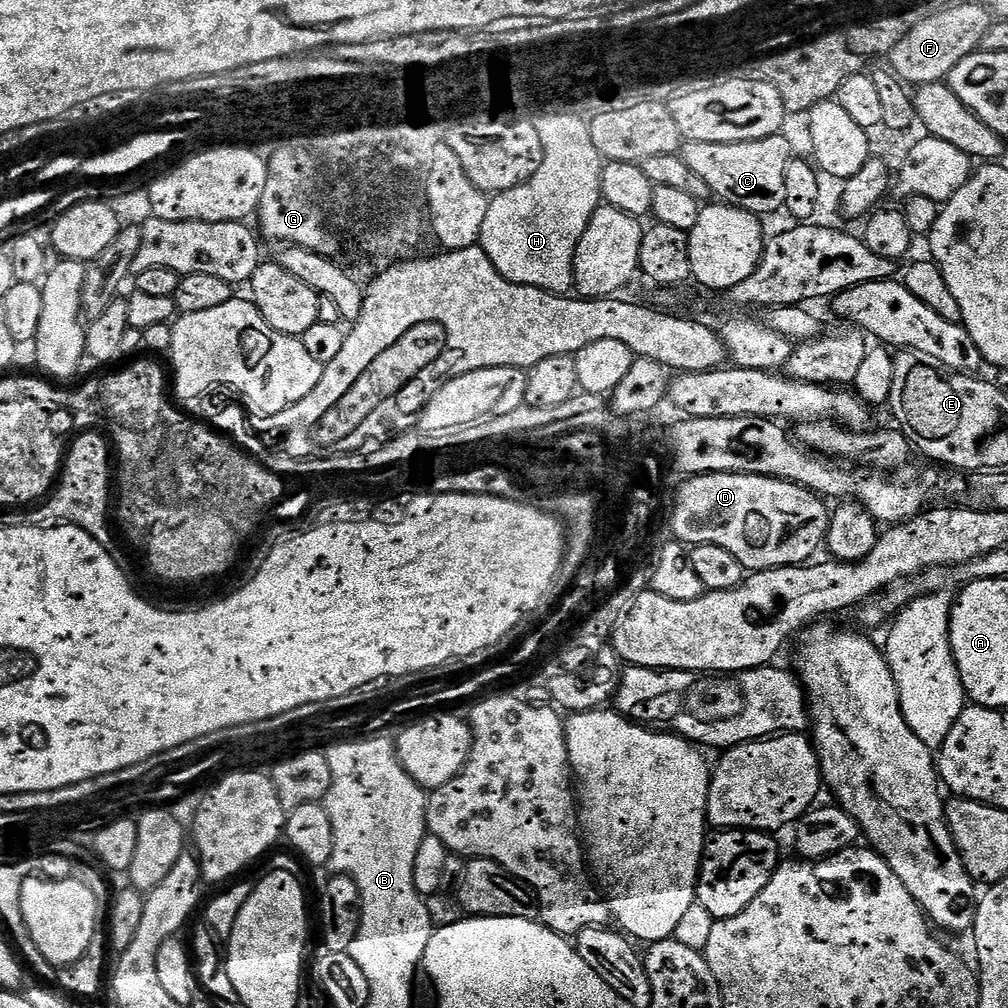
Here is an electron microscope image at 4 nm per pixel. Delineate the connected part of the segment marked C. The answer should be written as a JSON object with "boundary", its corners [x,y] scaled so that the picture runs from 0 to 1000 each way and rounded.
{"boundary":[[[771,133],[744,141],[688,141],[682,140],[673,153],[700,185],[711,199],[726,202],[749,214],[761,216],[765,210],[775,209],[780,200],[780,165],[788,157],[786,143]]]}

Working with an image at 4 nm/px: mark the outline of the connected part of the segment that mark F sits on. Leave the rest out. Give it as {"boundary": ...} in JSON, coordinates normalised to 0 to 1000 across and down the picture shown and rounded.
{"boundary":[[[975,3],[948,4],[945,8],[937,8],[934,12],[926,11],[891,46],[887,46],[883,57],[883,67],[890,78],[901,85],[914,83],[932,83],[939,80],[944,74],[946,65],[954,62],[964,52],[972,48],[974,38],[986,26],[985,13]]]}

